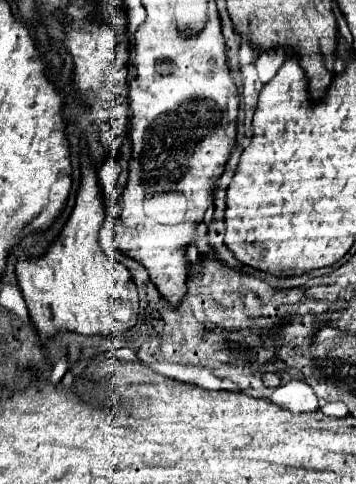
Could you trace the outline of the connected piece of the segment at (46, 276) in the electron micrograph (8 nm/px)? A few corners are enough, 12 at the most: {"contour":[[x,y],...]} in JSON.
{"contour":[[83,159],[75,211],[19,289],[41,343],[123,335],[139,297],[99,247],[105,205]]}

